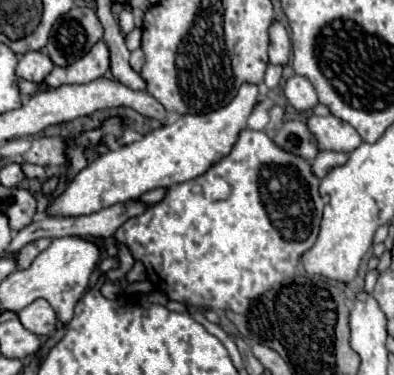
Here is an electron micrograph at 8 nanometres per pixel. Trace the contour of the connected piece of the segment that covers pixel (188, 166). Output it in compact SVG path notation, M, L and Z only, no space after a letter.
M244 84L234 100L222 110L214 110L210 114L180 116L176 122L152 130L138 142L104 152L98 160L90 162L74 176L64 192L50 202L46 214L86 216L114 204L136 200L138 196L154 188L170 188L174 184L182 184L186 180L192 180L194 176L200 176L202 172L206 172L206 168L210 168L210 164L216 164L230 152L234 140L238 138L238 132L246 128L246 120L256 106L256 96L258 86Z

